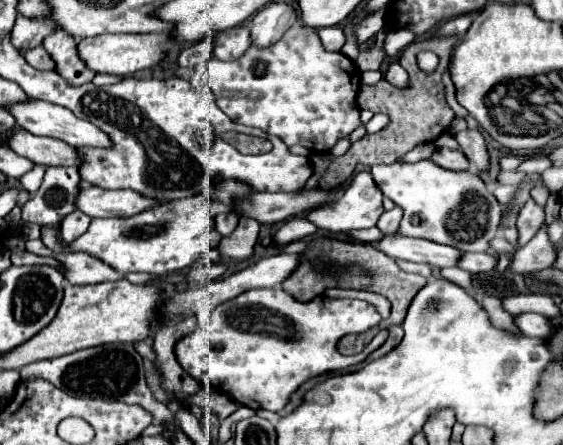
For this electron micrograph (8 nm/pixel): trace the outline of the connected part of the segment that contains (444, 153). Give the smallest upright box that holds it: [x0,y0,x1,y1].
[431,147,469,171]

